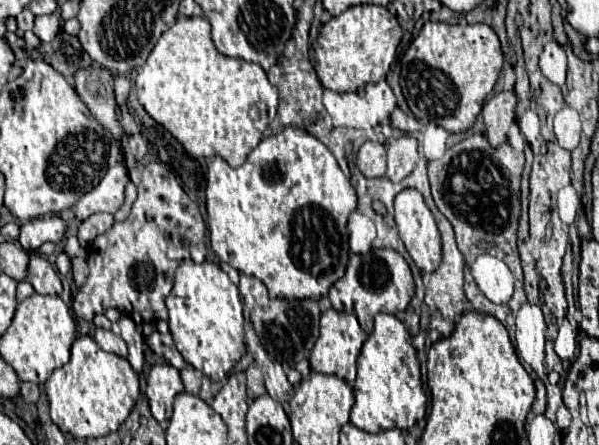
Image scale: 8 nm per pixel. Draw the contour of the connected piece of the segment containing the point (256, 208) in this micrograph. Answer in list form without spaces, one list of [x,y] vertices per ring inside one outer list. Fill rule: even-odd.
[[[284,128],[264,138],[240,168],[230,168],[224,158],[216,156],[208,168],[206,206],[210,244],[216,256],[238,272],[262,280],[270,298],[320,300],[328,294],[328,288],[344,276],[348,264],[346,222],[350,212],[356,210],[356,190],[340,170],[332,152],[310,132]]]

